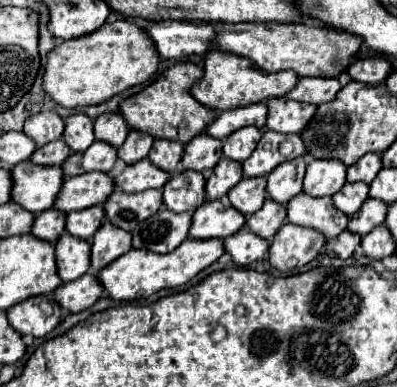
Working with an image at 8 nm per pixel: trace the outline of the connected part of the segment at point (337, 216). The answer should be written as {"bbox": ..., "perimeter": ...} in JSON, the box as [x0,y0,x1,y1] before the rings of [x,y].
{"bbox":[288,193,348,239],"perimeter":[[[300,193],[288,203],[288,221],[322,231],[328,239],[340,235],[348,225],[348,215],[338,211],[332,197],[310,197]]]}

